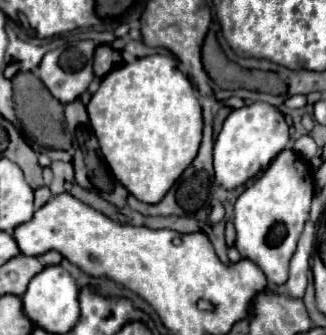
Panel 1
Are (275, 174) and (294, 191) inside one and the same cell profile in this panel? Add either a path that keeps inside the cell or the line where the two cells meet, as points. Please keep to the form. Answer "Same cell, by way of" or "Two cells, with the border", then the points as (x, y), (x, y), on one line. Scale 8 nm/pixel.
Same cell, by way of (286, 183)

